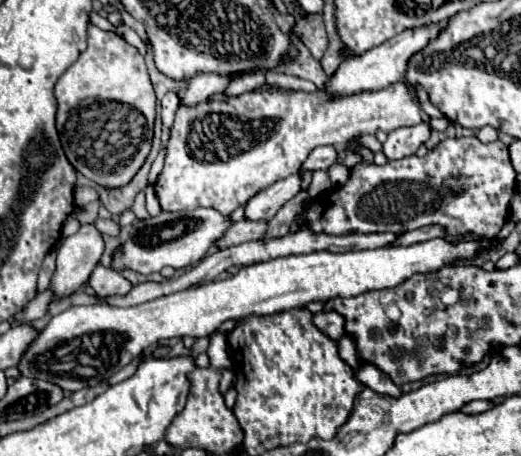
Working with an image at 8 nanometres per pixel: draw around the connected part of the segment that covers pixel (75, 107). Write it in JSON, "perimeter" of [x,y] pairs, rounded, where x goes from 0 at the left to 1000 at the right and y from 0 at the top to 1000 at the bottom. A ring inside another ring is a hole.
{"perimeter":[[[171,55],[167,64],[167,107],[152,121],[148,138],[136,143],[109,178],[106,186],[106,213],[109,213],[109,252],[106,252],[106,274],[113,287],[113,305],[117,305],[117,322],[132,349],[132,357],[167,393],[175,393],[179,401],[202,410],[202,414],[232,414],[240,410],[259,379],[271,371],[271,362],[278,357],[286,331],[290,331],[290,309],[294,309],[294,274],[298,274],[298,230],[301,230],[301,213],[282,160],[282,143],[278,143],[278,125],[263,112],[263,103],[248,99],[240,86],[232,86],[225,72],[217,68],[198,68],[182,55]],[[190,221],[190,248],[182,243],[182,257],[163,261],[159,248],[179,239],[179,226]],[[217,265],[236,265],[236,292],[209,292],[205,279],[217,279]],[[148,283],[179,283],[179,292],[159,292]]]}

